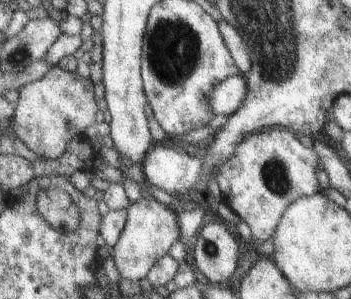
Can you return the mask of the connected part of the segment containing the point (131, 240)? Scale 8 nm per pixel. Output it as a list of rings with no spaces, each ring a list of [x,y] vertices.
[[[142,198],[136,201],[129,208],[129,219],[124,236],[114,247],[116,266],[126,280],[142,280],[146,278],[152,268],[156,266],[166,256],[170,254],[172,246],[182,238],[182,228],[180,228],[180,218],[175,209],[153,198]]]

